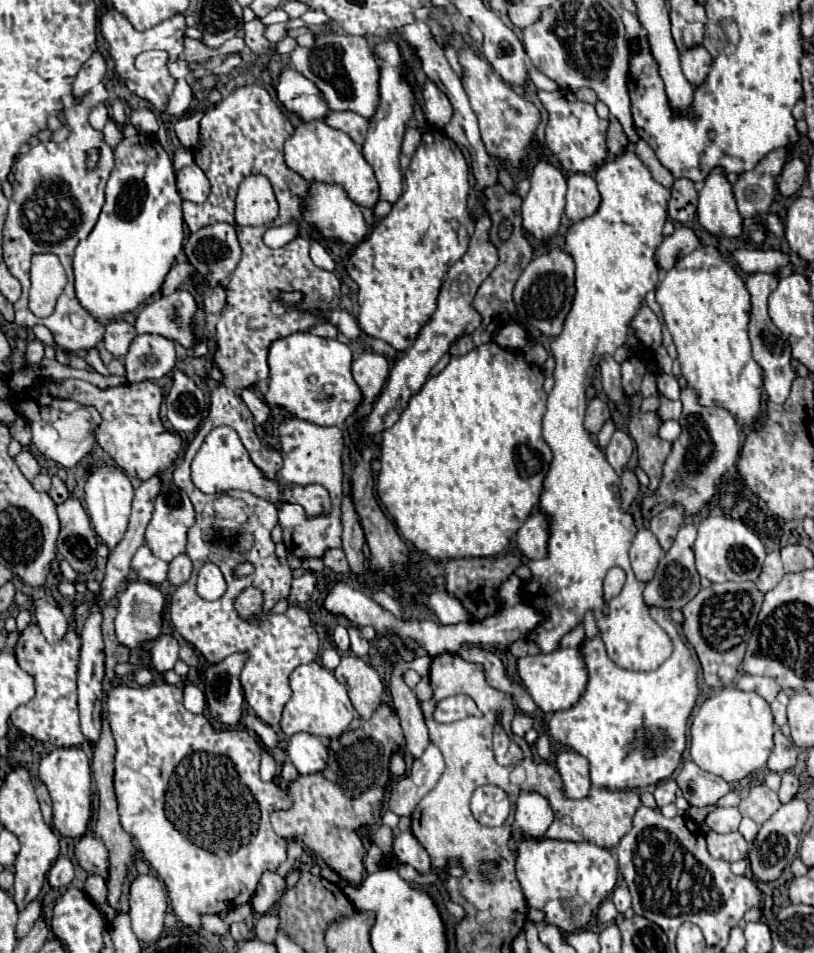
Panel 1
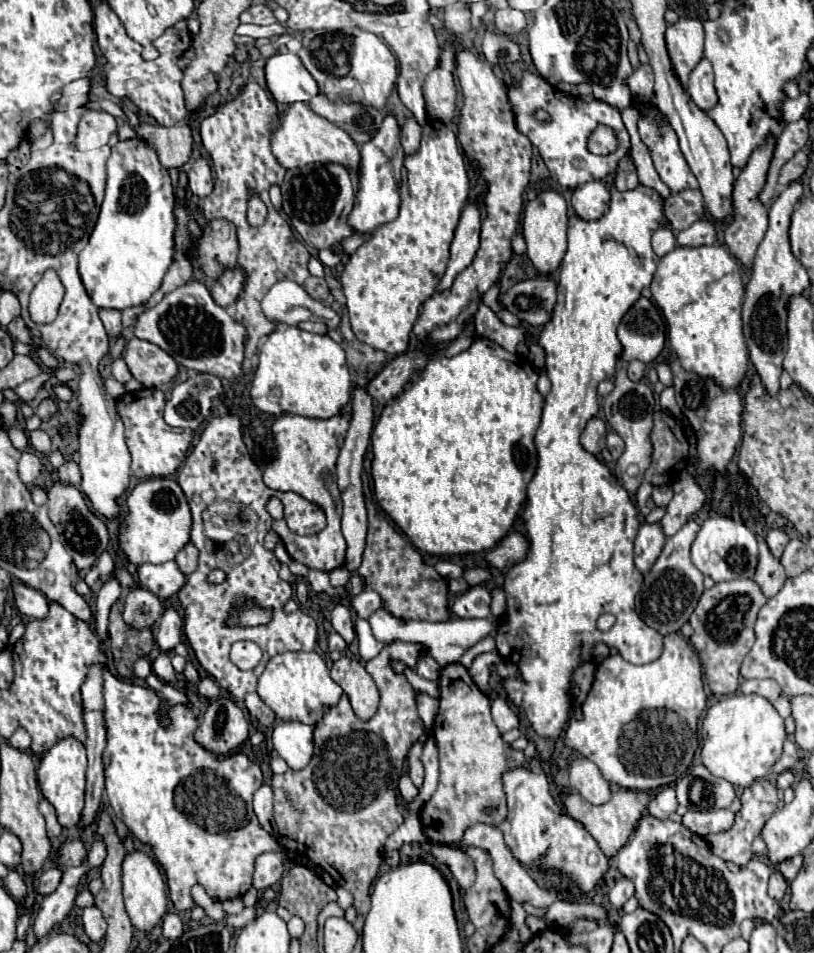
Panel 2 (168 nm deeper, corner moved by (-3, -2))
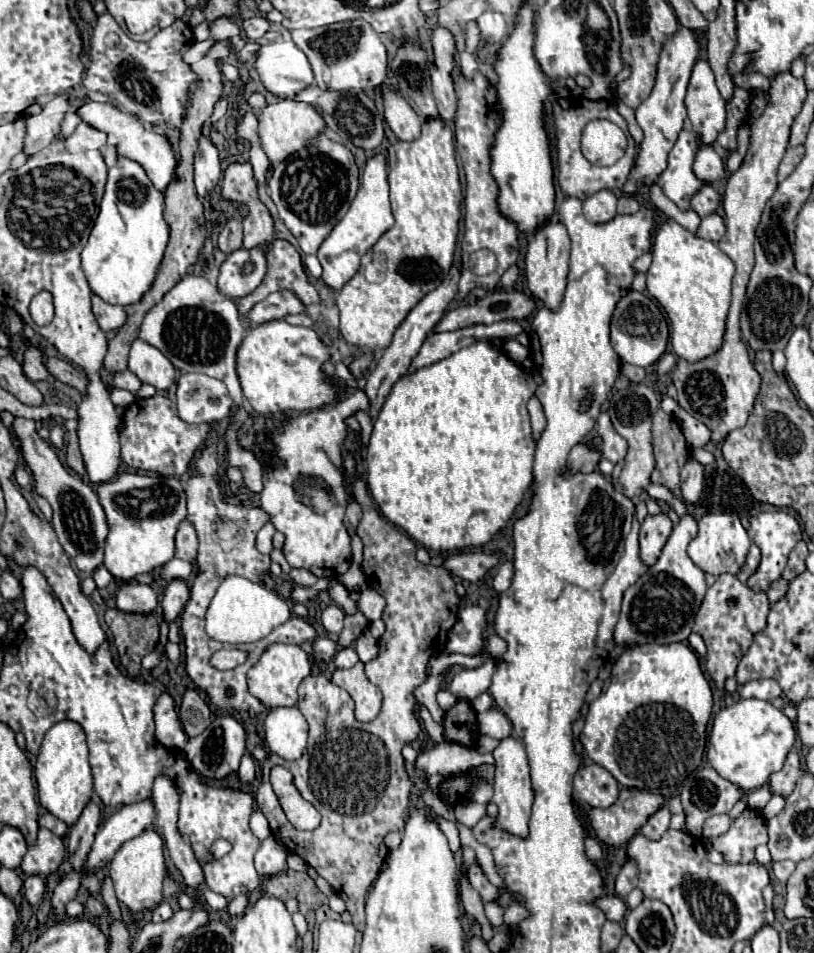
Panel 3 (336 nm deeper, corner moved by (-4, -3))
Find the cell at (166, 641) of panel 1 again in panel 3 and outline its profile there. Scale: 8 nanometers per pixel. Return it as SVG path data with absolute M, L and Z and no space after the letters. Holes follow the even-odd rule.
M171 580L165 588L165 596L163 596L163 616L167 618L167 622L177 620L179 612L183 610L185 602L189 600L189 586L185 580Z

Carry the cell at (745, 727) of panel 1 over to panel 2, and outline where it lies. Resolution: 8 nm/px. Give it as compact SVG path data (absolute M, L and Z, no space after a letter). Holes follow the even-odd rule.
M744 693L726 695L706 711L702 721L700 759L714 777L722 777L734 787L748 787L752 781L770 775L774 761L782 753L784 739L784 719L768 699Z

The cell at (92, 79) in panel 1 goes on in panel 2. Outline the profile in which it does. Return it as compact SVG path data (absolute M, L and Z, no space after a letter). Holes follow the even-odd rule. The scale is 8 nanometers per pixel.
M88 77L72 81L62 89L62 99L56 103L54 109L58 111L58 109L84 107L88 103L88 93L90 93L90 79Z

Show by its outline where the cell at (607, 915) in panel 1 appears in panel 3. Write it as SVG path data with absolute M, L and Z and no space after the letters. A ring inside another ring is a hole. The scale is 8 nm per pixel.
M513 904L513 906L509 906L509 908L503 910L503 922L505 922L505 926L517 924L517 922L521 922L523 918L527 918L527 910L521 908L519 904Z

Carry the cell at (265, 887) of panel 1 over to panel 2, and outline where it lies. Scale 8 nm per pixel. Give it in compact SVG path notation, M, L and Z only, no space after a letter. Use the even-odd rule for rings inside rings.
M280 851L276 853L262 853L256 859L256 871L254 871L254 887L258 891L264 891L268 887L272 887L274 883L278 883L284 875L284 869L288 863L284 863L288 857Z

